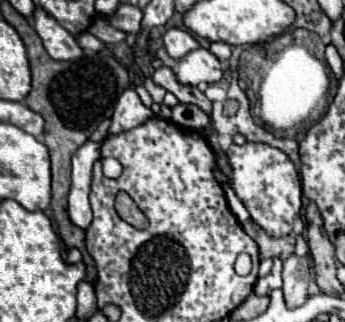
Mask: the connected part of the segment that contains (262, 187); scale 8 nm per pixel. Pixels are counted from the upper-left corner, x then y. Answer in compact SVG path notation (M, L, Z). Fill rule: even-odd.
M261 143L231 145L227 157L233 167L233 189L251 219L261 225L269 237L289 235L301 211L301 179L293 161L283 151Z

